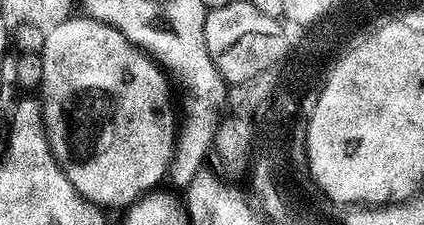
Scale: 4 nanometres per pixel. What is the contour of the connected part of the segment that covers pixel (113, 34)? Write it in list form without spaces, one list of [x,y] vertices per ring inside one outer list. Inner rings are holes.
[[[70,16],[54,31],[45,33],[44,46],[38,50],[38,53],[42,60],[42,80],[38,87],[38,94],[42,99],[44,131],[48,137],[52,154],[56,157],[56,163],[62,168],[62,172],[66,172],[70,184],[74,184],[74,188],[87,202],[92,202],[101,208],[109,208],[108,206],[127,208],[136,199],[143,198],[145,194],[155,191],[159,187],[156,185],[169,173],[178,133],[178,118],[177,115],[172,115],[172,102],[168,99],[169,79],[166,77],[165,71],[153,62],[151,57],[145,54],[139,46],[126,40],[126,36],[122,36],[112,26],[107,26],[105,22],[99,22],[97,18],[87,16]]]

